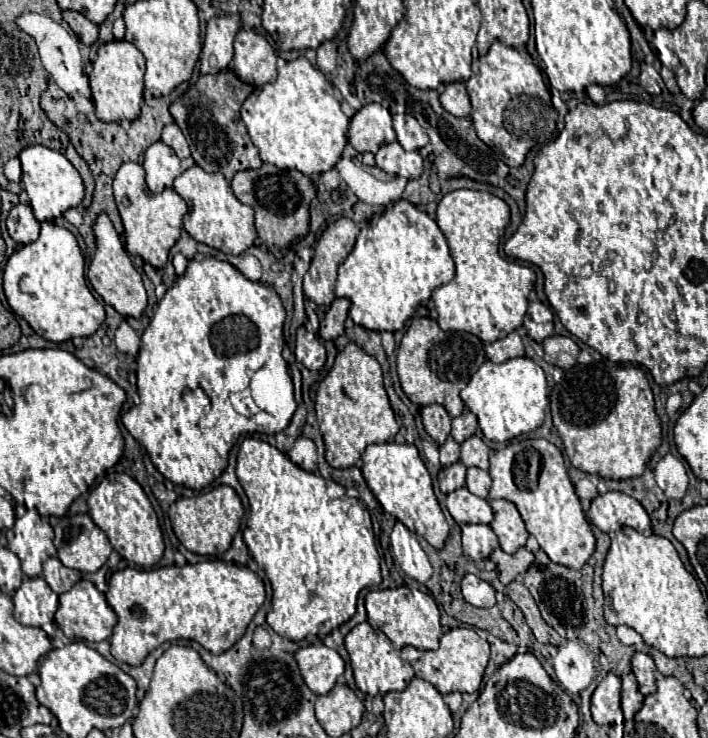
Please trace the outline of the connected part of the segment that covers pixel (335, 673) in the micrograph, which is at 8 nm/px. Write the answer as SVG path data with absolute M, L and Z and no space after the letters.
M323 643L299 649L295 653L295 659L299 663L305 685L317 695L329 693L345 669L341 655Z

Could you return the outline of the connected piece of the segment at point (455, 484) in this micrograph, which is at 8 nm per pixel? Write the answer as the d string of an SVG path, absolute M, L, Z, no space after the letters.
M455 463L451 467L441 469L439 475L437 475L437 483L439 483L439 489L443 493L451 493L459 487L465 487L465 465Z

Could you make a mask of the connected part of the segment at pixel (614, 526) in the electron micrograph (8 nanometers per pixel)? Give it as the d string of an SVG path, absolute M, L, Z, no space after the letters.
M609 491L605 495L597 495L591 501L589 517L595 527L601 531L617 531L621 527L633 527L639 533L651 531L651 521L647 511L641 507L639 501L625 493Z

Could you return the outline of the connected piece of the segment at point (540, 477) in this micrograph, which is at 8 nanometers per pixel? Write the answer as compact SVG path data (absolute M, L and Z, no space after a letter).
M529 439L525 443L529 445L515 441L491 455L489 475L493 485L489 489L489 499L509 499L515 503L523 521L527 523L529 535L537 539L539 547L549 555L549 559L569 569L581 569L595 551L595 537L569 481L563 455L545 439Z

